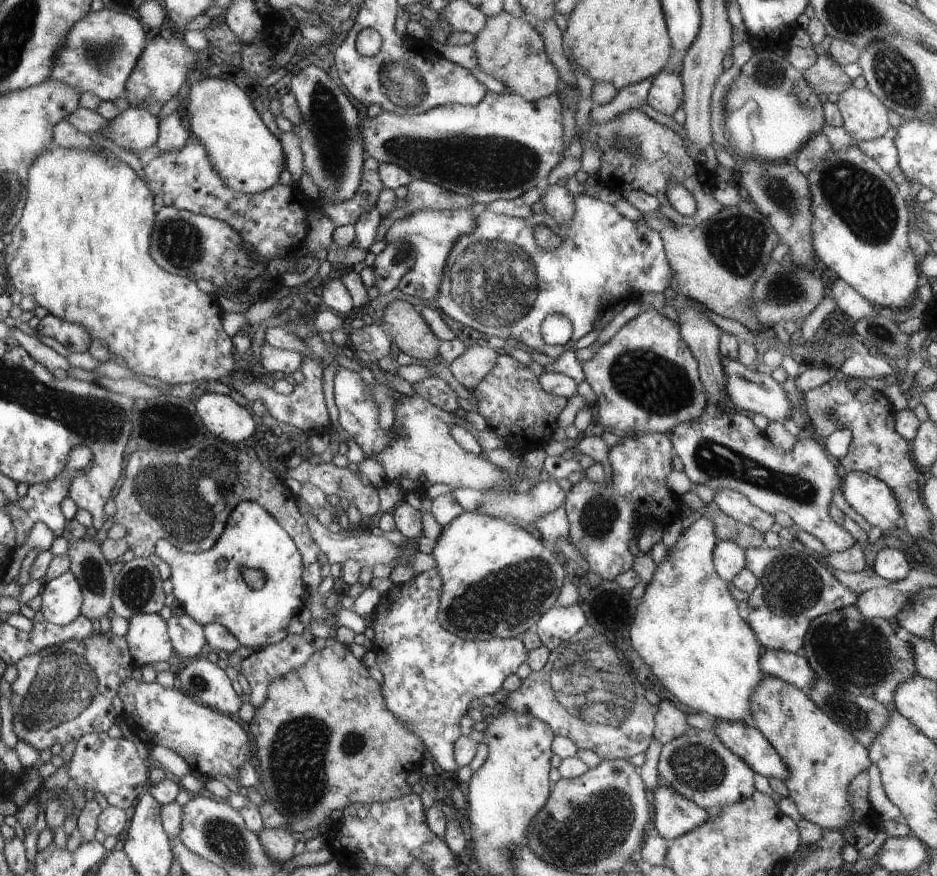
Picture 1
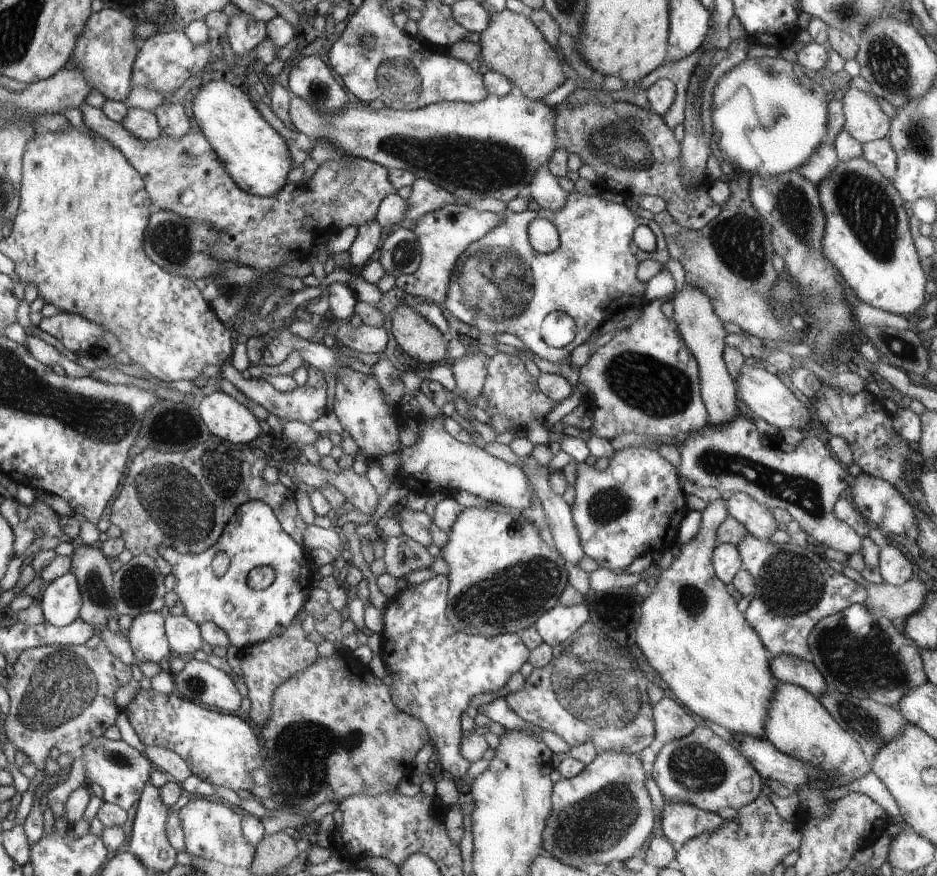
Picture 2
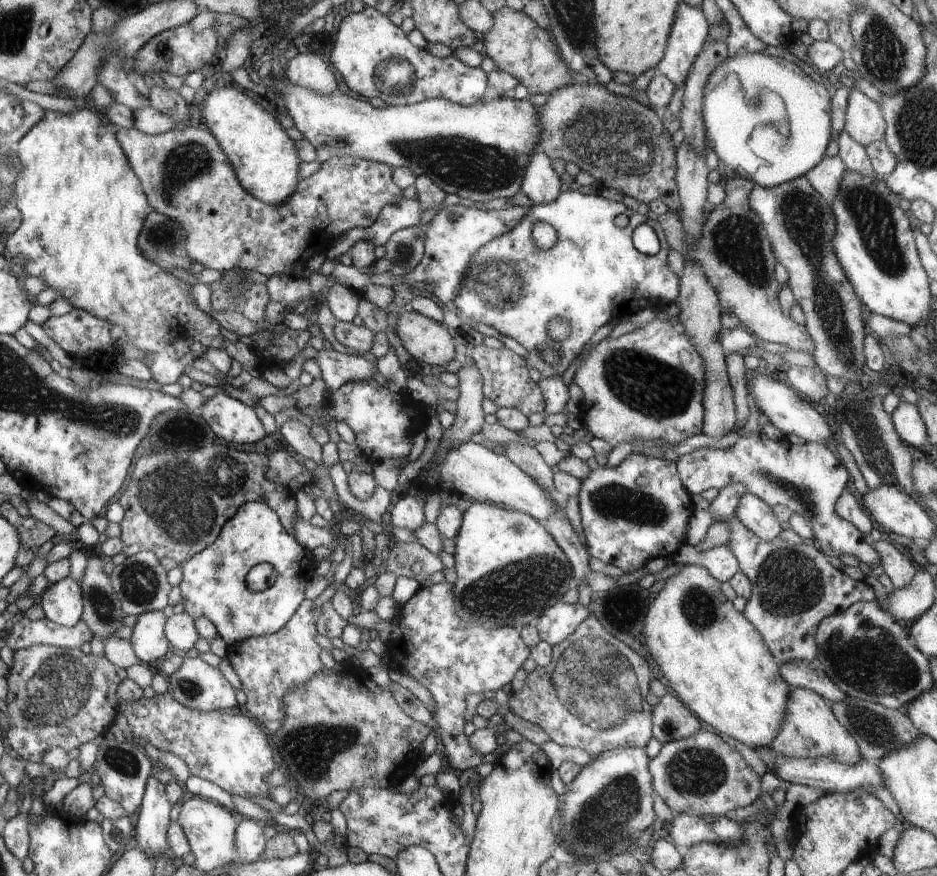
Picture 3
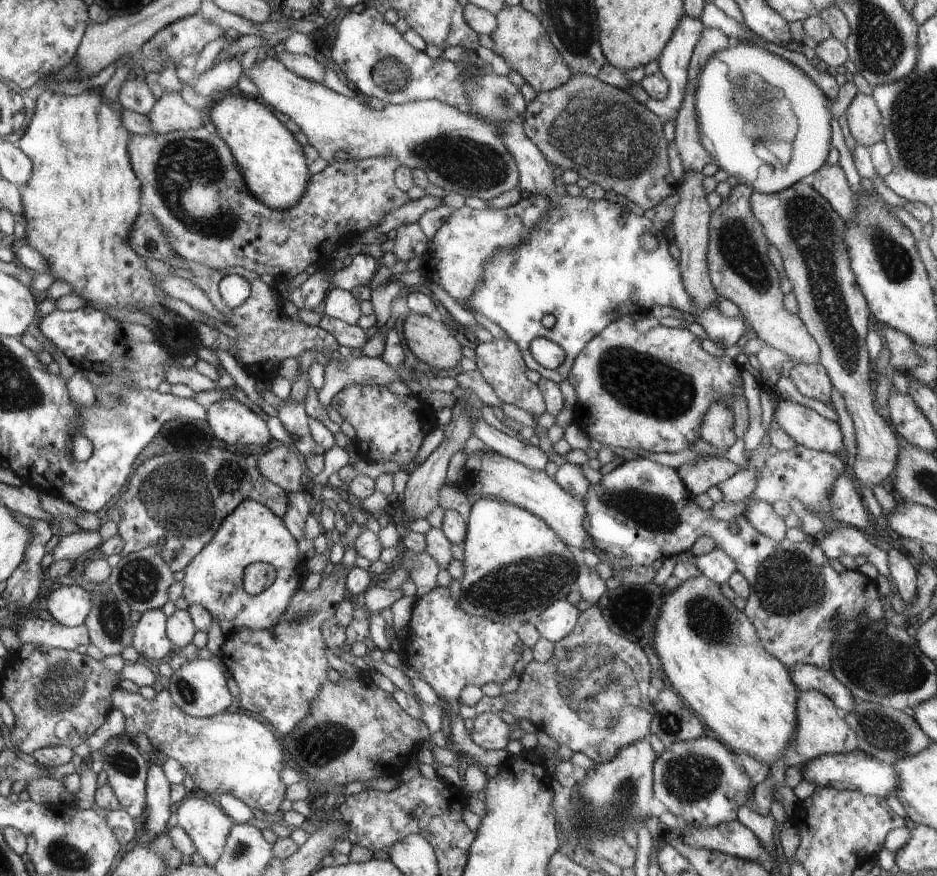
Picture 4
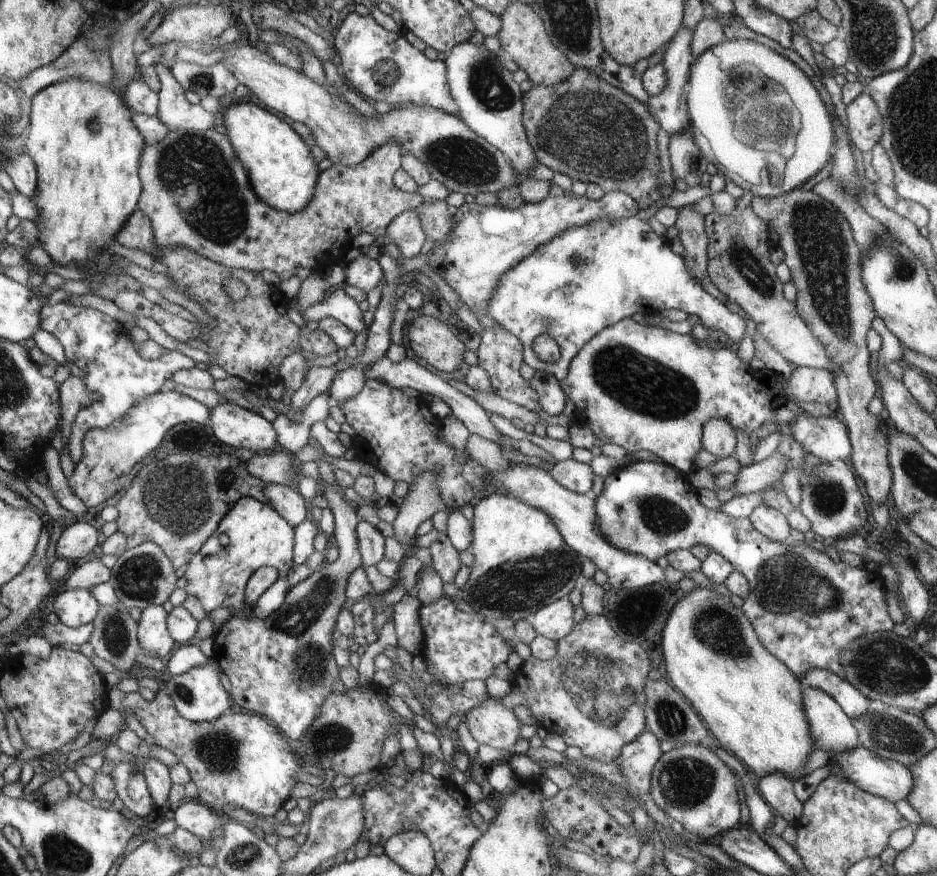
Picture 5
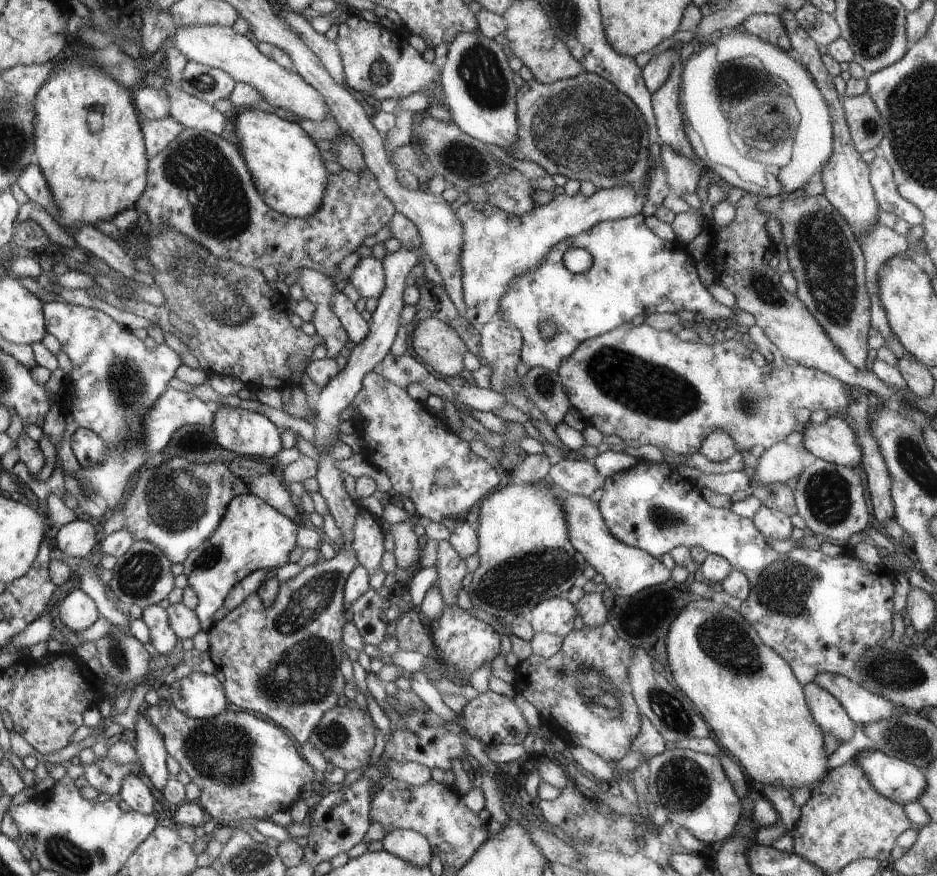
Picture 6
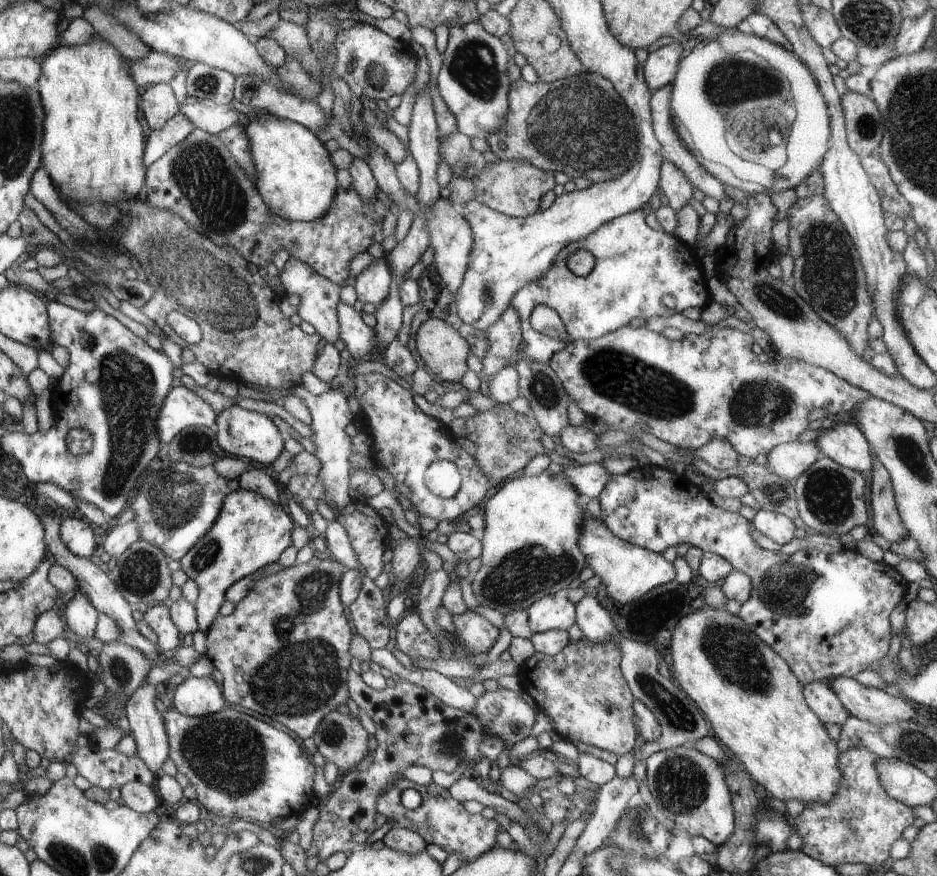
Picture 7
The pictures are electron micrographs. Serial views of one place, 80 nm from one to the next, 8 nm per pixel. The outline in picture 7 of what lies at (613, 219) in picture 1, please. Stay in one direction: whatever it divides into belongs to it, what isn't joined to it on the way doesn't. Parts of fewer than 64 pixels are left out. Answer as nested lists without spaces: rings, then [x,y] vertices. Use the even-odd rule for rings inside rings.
[[[637,210],[603,224],[586,238],[567,244],[560,250],[554,264],[542,278],[525,284],[512,297],[511,306],[518,313],[522,329],[524,346],[521,348],[521,358],[549,365],[552,356],[564,350],[568,343],[578,339],[600,338],[609,332],[629,325],[634,318],[646,320],[653,316],[667,317],[681,313],[686,308],[701,308],[707,313],[714,310],[713,301],[708,294],[707,279],[702,274],[702,258],[697,255],[696,248],[683,243],[674,235],[653,230],[645,220],[646,214],[642,210]],[[579,248],[589,250],[595,257],[595,265],[591,272],[585,272],[582,276],[576,274],[567,264],[569,256]],[[535,306],[547,306],[557,312],[564,323],[567,337],[550,338],[536,332],[530,322],[530,315]]]

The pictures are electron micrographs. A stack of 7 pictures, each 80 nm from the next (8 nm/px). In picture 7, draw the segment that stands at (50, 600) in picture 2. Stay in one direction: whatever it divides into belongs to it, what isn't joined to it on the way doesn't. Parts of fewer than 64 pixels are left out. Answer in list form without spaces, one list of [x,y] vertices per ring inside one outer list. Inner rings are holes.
[[[77,590],[75,596],[64,608],[64,620],[72,632],[80,638],[95,638],[95,628],[99,621],[99,612],[88,597]]]

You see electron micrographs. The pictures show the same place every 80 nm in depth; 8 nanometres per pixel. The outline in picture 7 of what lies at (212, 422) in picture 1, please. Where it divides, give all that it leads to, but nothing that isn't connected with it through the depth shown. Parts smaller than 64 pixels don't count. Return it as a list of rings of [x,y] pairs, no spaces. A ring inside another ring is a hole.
[[[232,405],[217,414],[215,431],[217,443],[227,455],[248,460],[253,465],[266,469],[271,468],[271,464],[284,450],[280,430],[276,428],[276,424],[268,418],[268,415],[258,414],[258,412],[247,409],[242,410],[238,405]]]

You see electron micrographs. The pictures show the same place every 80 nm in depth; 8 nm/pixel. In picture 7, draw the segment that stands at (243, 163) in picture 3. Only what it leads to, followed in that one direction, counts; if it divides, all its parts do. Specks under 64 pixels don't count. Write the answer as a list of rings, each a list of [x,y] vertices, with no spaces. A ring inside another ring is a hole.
[[[267,113],[262,118],[265,119],[258,120],[252,117],[245,127],[257,177],[255,184],[260,196],[275,213],[291,221],[311,221],[324,216],[333,203],[338,186],[336,168],[328,156],[328,150],[324,148],[324,143],[320,142],[312,134],[312,129],[308,130],[305,125]]]

